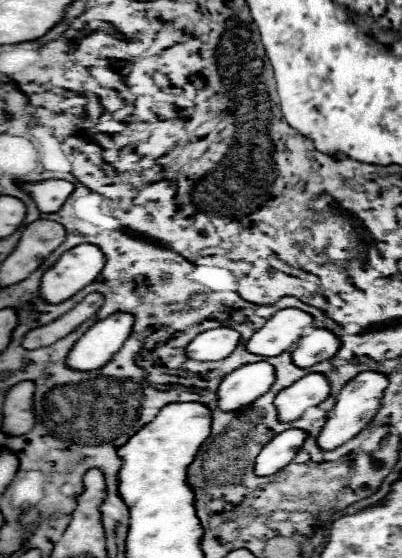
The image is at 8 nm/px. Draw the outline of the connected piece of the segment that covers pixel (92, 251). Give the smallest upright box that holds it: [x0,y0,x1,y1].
[40,244,106,302]

